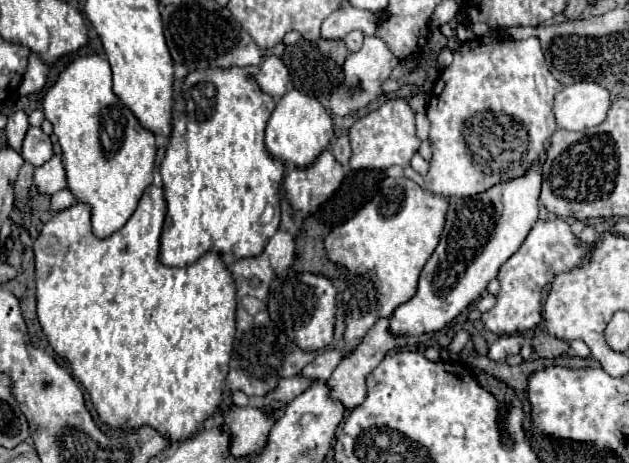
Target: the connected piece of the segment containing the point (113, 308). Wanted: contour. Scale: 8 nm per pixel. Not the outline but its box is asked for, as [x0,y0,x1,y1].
[35,186,235,442]

